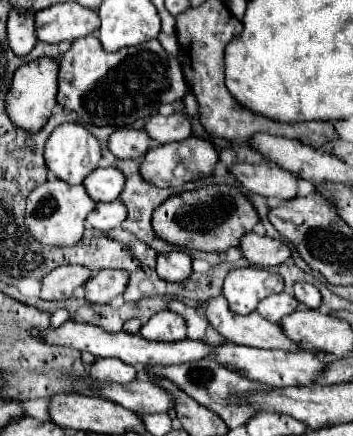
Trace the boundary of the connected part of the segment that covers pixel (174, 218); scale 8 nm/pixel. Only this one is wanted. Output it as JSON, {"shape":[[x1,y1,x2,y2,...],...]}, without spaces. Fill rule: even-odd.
{"shape":[[204,185,180,195,172,195,154,211,152,217,156,235,162,235,162,239,168,239,168,243,214,253,224,253,230,247,238,247,240,237,250,233,258,223,260,217,240,185]]}

